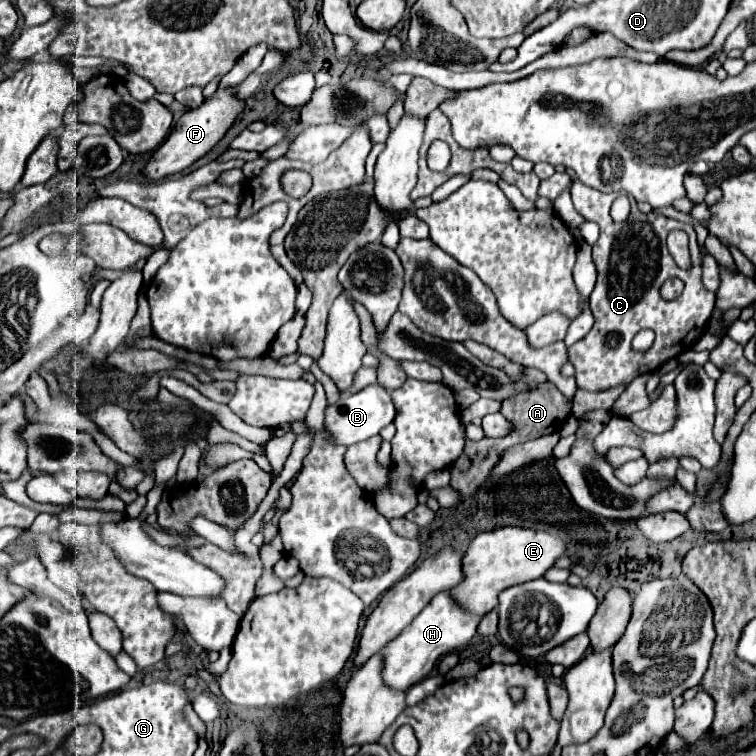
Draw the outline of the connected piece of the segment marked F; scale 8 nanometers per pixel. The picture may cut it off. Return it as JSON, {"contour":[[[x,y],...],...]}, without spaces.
{"contour":[[[221,87],[221,89],[217,89],[211,97],[207,97],[203,101],[201,107],[187,111],[175,123],[175,129],[169,133],[167,141],[163,145],[159,145],[159,149],[151,155],[151,159],[149,159],[143,173],[149,179],[161,179],[161,177],[167,177],[167,175],[173,175],[173,173],[179,173],[179,171],[187,169],[197,159],[207,155],[225,137],[225,133],[233,127],[235,119],[243,111],[245,111],[245,99],[241,99],[237,95],[237,87]]]}

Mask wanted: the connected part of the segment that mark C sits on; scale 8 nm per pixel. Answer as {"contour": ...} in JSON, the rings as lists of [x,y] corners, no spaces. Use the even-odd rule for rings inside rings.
{"contour":[[[575,181],[571,187],[571,197],[573,197],[573,205],[575,209],[587,219],[587,221],[595,221],[601,227],[601,237],[599,241],[593,245],[593,263],[597,267],[597,285],[591,293],[591,311],[595,315],[595,325],[593,329],[587,333],[587,337],[583,337],[583,341],[577,341],[571,349],[569,349],[569,359],[575,365],[577,371],[577,387],[585,389],[585,391],[607,391],[613,387],[629,387],[629,383],[645,373],[653,373],[657,371],[661,365],[667,363],[667,359],[679,357],[685,351],[693,349],[695,341],[703,335],[707,321],[711,319],[711,313],[715,309],[715,293],[703,289],[701,281],[699,281],[699,261],[701,261],[701,253],[699,253],[699,245],[697,245],[697,235],[693,231],[691,225],[687,223],[679,223],[673,221],[661,213],[641,213],[637,209],[637,201],[629,195],[630,215],[625,223],[615,223],[609,215],[609,207],[613,203],[613,199],[617,197],[617,193],[601,193],[597,189],[591,189],[587,185],[583,185],[581,181]],[[673,229],[685,229],[689,239],[691,239],[691,267],[689,269],[681,269],[677,267],[677,263],[673,261],[673,257],[667,251],[667,233]],[[671,277],[681,277],[681,281],[685,283],[683,293],[673,299],[673,301],[665,301],[661,297],[661,285],[671,279]],[[641,329],[653,329],[657,335],[657,343],[653,343],[653,347],[645,353],[635,353],[631,351],[631,339],[637,335],[637,331]]]}

